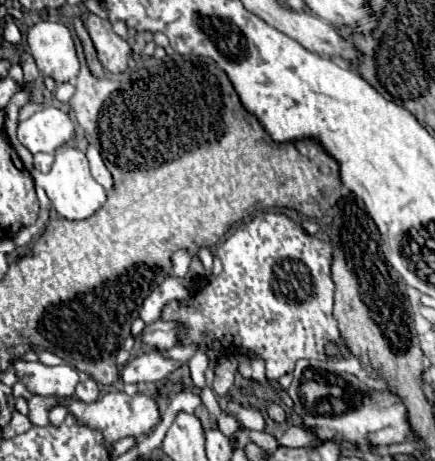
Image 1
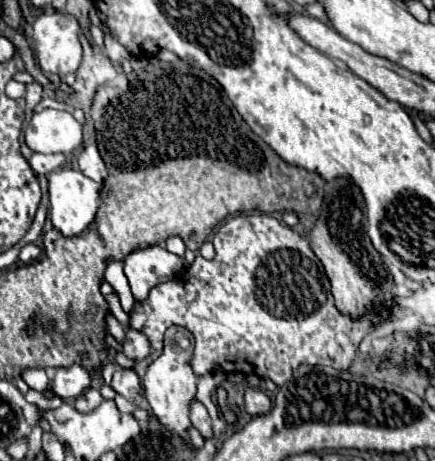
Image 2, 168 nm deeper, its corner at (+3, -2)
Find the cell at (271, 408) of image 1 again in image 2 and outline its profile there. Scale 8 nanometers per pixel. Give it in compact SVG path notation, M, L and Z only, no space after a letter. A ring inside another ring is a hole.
M246 388L246 394L244 394L244 404L246 404L246 412L248 414L268 414L270 408L272 408L272 400L260 392L260 390L252 390L252 388Z

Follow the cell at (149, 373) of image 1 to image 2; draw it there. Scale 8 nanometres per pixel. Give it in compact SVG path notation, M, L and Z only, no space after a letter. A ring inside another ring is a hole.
M116 370L112 376L112 388L134 404L140 404L142 400L142 388L136 370Z

